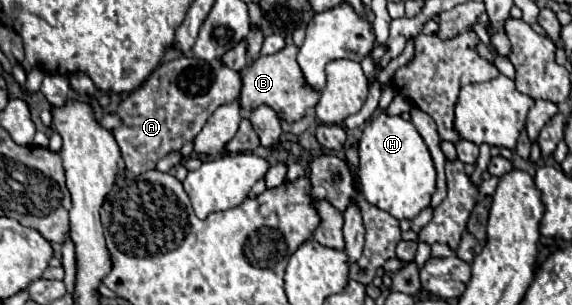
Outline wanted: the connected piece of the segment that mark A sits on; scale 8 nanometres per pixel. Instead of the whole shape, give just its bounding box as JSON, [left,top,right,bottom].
[112,57,240,175]

